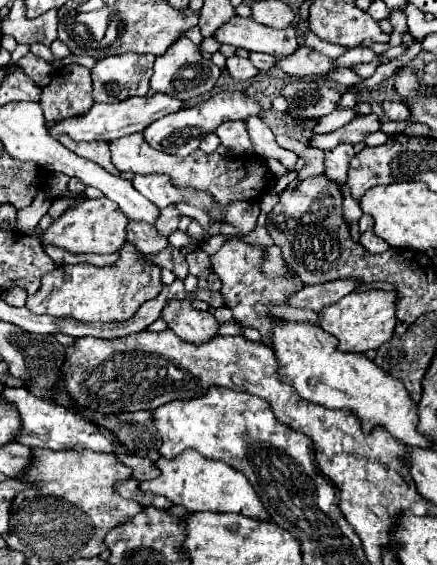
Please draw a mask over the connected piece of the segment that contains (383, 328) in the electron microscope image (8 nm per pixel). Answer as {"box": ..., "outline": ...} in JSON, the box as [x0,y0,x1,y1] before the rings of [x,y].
{"box":[318,290,396,354],"outline":[[[368,290],[368,292],[352,292],[330,304],[318,312],[320,326],[338,338],[340,352],[358,352],[364,354],[368,350],[378,350],[384,342],[390,340],[396,326],[396,310],[394,310],[396,294],[382,292],[382,290]]]}

